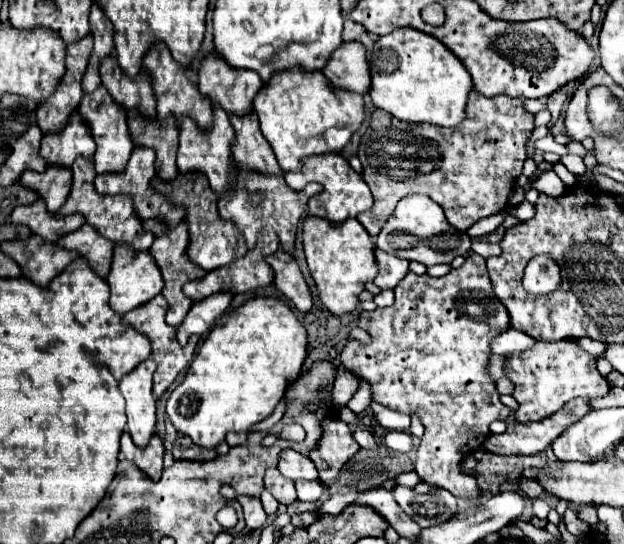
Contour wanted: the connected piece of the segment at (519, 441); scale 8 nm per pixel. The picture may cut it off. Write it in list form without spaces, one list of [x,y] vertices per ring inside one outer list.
[[[576,398],[568,402],[568,406],[560,408],[556,414],[544,418],[544,422],[532,422],[528,426],[512,426],[512,418],[508,420],[508,428],[502,434],[490,434],[484,442],[484,448],[494,454],[518,454],[518,456],[534,456],[544,452],[570,424],[578,422],[588,412],[588,400]]]

